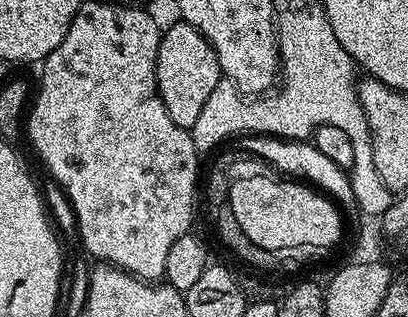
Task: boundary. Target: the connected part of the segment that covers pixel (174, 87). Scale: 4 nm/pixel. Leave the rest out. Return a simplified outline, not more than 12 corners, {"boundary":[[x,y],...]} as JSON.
{"boundary":[[192,24],[162,29],[155,81],[191,129],[221,84],[217,54]]}

